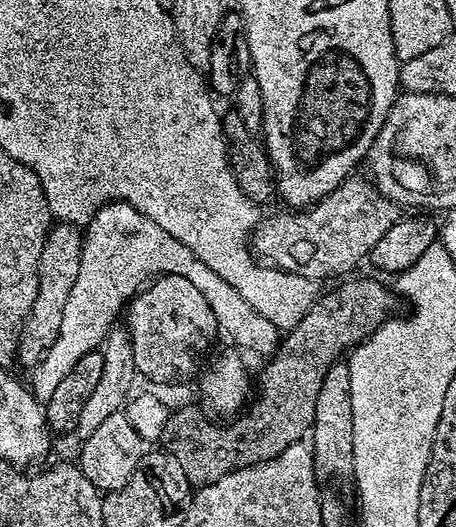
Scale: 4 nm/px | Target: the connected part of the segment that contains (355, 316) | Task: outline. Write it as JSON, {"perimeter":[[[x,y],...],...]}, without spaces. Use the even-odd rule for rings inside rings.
{"perimeter":[[[347,280],[343,281],[345,284],[341,288],[325,296],[324,293],[317,295],[298,326],[287,329],[292,340],[286,340],[288,344],[279,341],[279,347],[284,352],[277,350],[272,356],[276,364],[268,360],[272,366],[272,384],[262,388],[264,400],[256,396],[251,401],[252,409],[245,416],[239,415],[236,418],[238,420],[225,428],[220,422],[210,428],[212,420],[207,424],[204,424],[206,420],[200,420],[205,413],[201,405],[184,404],[181,408],[173,407],[169,411],[158,444],[180,463],[189,484],[212,484],[239,468],[270,462],[278,458],[286,446],[294,446],[294,442],[304,440],[311,433],[314,402],[318,402],[322,378],[326,378],[332,364],[381,328],[384,321],[389,319],[391,312],[388,311],[397,300],[391,291],[388,293],[376,280]]]}

